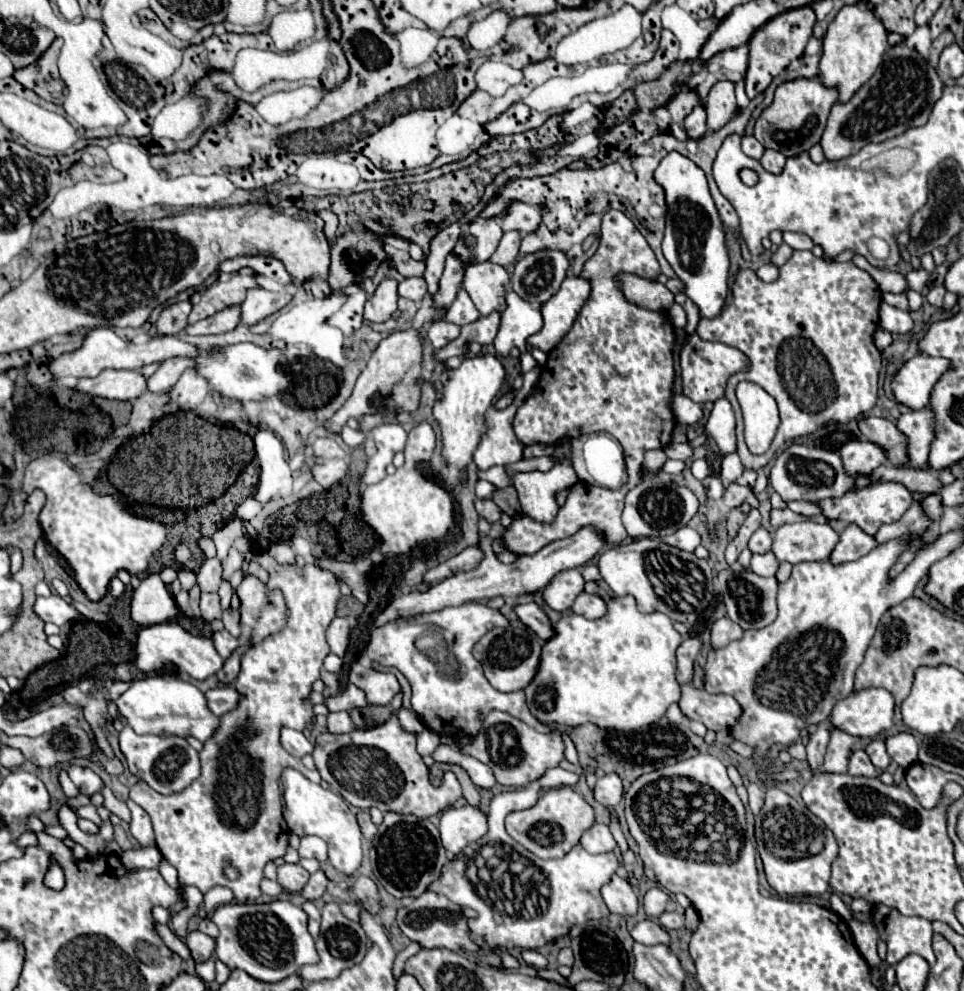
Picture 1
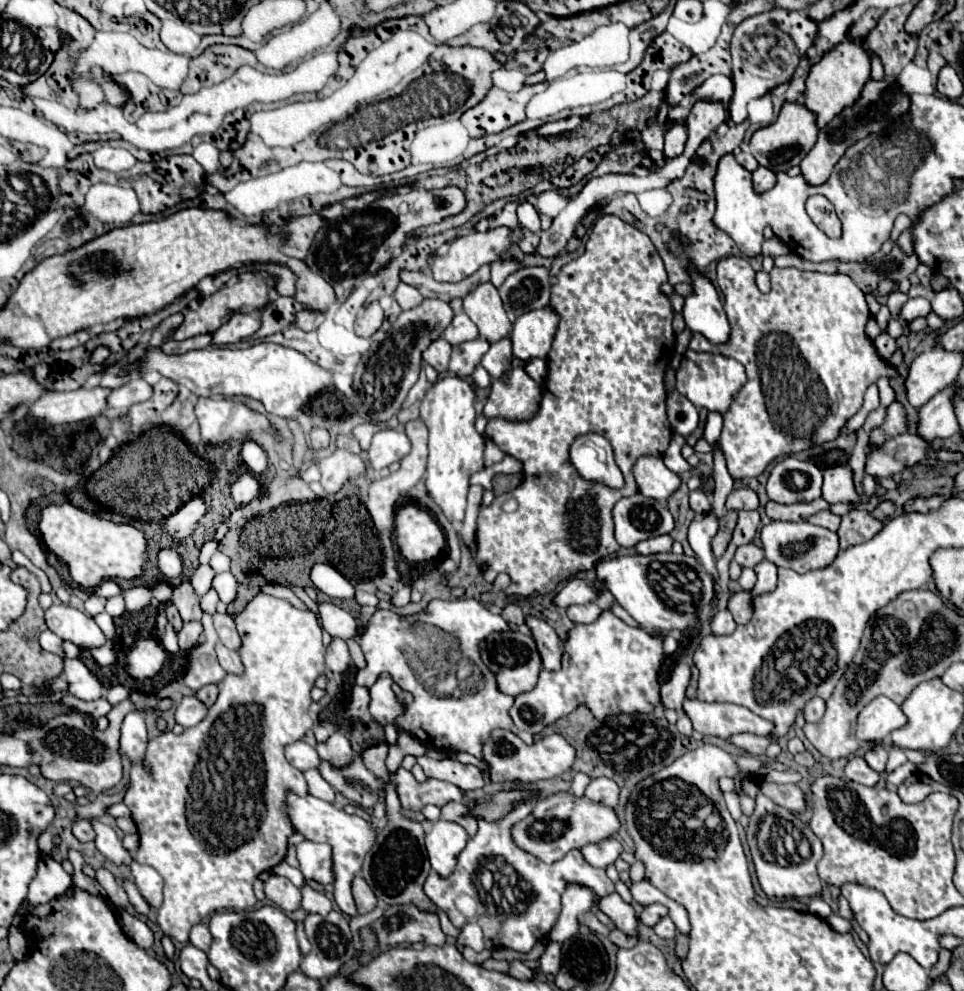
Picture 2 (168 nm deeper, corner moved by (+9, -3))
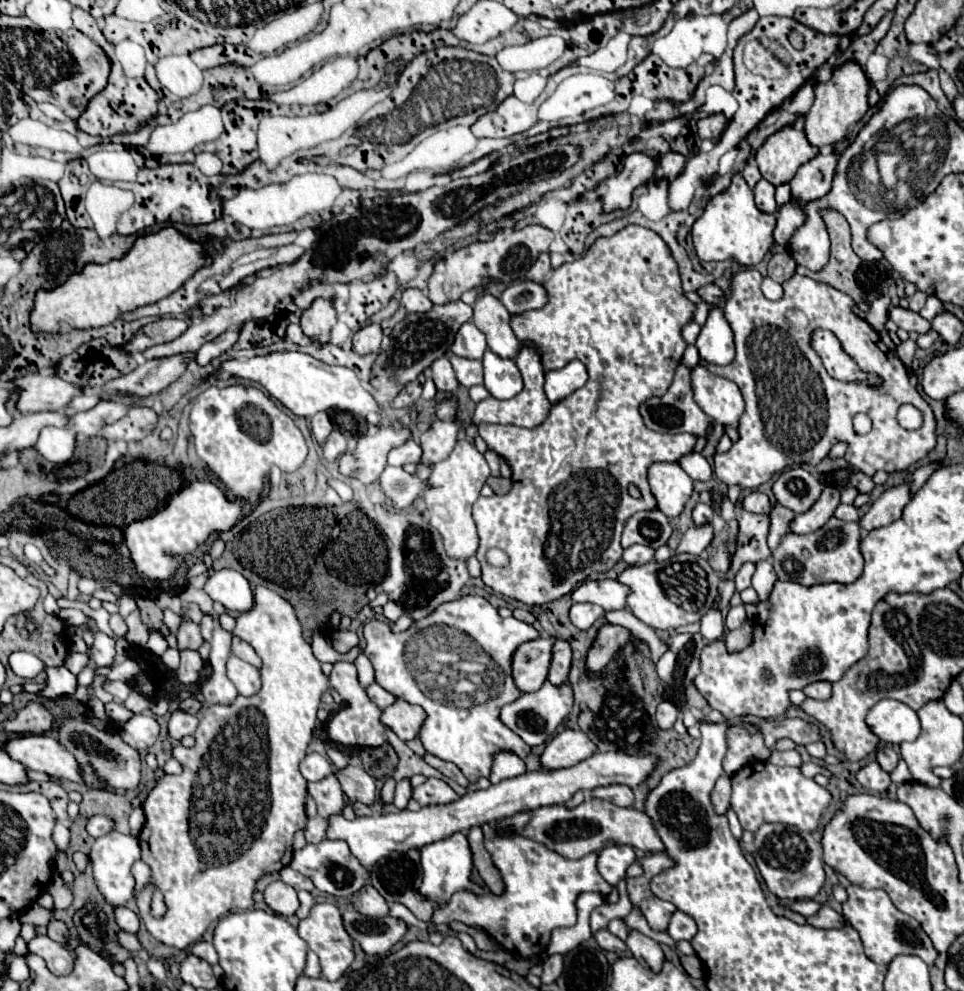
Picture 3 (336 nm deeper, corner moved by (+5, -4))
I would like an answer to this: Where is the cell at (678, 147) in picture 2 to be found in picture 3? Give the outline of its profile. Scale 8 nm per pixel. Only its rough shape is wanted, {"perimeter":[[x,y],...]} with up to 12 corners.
{"perimeter":[[676,150],[660,156],[668,180],[684,170],[686,158]]}

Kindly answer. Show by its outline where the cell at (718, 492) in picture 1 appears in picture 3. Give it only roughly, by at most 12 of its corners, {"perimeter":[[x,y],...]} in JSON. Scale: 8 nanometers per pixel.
{"perimeter":[[708,504],[694,506],[692,518],[696,526],[710,522],[714,516]]}

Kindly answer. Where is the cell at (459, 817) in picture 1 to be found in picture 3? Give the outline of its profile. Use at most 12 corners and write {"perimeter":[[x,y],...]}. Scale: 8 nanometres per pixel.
{"perimeter":[[462,832],[422,850],[420,892],[448,902],[458,890],[482,892]]}

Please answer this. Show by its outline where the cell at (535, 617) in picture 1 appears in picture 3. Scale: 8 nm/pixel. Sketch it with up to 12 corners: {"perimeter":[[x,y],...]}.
{"perimeter":[[556,640],[548,680],[560,686],[568,680],[570,644]]}

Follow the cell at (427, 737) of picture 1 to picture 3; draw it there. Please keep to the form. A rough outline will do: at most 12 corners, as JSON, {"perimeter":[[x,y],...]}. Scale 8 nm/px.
{"perimeter":[[410,778],[396,784],[394,806],[406,808],[412,786]]}

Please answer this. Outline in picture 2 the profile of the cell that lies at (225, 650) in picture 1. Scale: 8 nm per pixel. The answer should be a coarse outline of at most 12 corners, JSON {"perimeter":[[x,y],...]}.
{"perimeter":[[216,645],[218,661],[224,671],[244,673],[238,651]]}

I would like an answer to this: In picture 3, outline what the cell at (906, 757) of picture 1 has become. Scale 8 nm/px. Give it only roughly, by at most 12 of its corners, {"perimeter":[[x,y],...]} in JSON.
{"perimeter":[[902,758],[890,772],[892,782],[912,782],[910,770]]}

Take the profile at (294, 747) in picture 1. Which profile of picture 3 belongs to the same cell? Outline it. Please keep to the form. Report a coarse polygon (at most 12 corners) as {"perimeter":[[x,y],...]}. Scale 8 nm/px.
{"perimeter":[[318,752],[300,762],[308,782],[318,782],[332,774],[332,764]]}

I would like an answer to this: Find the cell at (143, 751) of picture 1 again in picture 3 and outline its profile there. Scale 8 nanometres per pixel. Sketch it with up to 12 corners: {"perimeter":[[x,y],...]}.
{"perimeter":[[132,716],[120,728],[122,740],[148,750],[158,740],[158,722]]}

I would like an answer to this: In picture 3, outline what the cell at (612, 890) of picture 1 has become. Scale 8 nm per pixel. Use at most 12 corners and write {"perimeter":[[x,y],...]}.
{"perimeter":[[628,930],[632,956],[652,972],[664,962],[658,942]]}

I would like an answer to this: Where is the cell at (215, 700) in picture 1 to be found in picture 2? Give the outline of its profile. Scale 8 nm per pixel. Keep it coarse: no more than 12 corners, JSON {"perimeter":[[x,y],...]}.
{"perimeter":[[194,695],[176,705],[174,719],[184,729],[198,725],[206,717]]}

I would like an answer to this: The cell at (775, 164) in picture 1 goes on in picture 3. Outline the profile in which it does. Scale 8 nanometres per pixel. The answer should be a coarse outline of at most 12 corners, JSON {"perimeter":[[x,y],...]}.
{"perimeter":[[768,180],[754,186],[756,206],[764,212],[776,212],[774,190]]}

